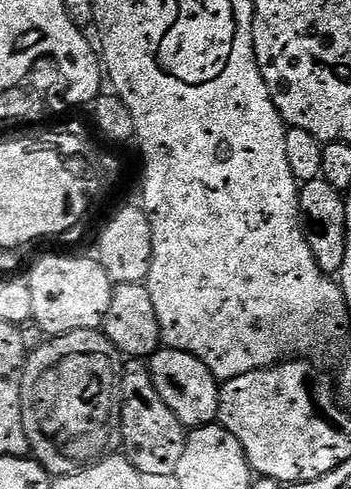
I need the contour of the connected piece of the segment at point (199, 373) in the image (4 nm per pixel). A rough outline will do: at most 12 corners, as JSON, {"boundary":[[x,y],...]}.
{"boundary":[[160,347],[151,382],[187,430],[214,423],[219,381],[195,354]]}

